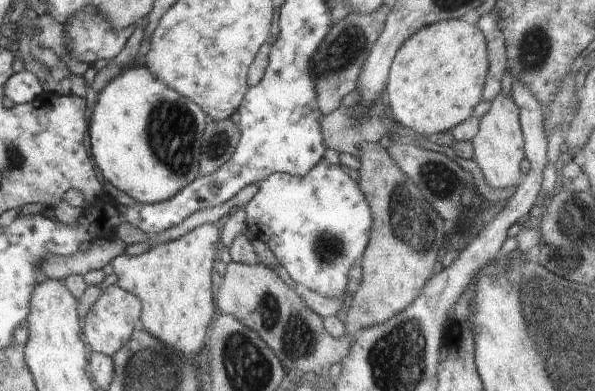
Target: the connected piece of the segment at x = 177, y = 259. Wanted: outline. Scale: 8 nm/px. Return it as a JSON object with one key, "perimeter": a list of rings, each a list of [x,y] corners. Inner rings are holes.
{"perimeter":[[[213,223],[199,225],[180,238],[160,243],[140,255],[119,255],[114,257],[111,265],[118,276],[117,285],[136,295],[142,301],[142,328],[154,335],[158,341],[174,347],[178,353],[192,357],[204,347],[206,329],[216,316],[215,299],[212,296],[212,269],[214,261],[218,259],[221,235],[220,230]]]}

